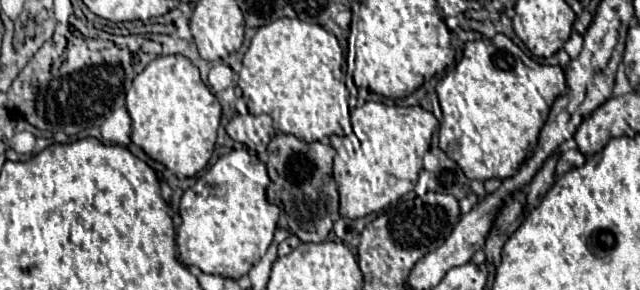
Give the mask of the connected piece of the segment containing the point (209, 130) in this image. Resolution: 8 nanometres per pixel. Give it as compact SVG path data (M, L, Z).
M185 56L155 58L133 78L125 103L133 120L131 140L143 148L149 158L167 166L177 178L191 178L207 166L215 148L221 104L201 82L199 70Z

